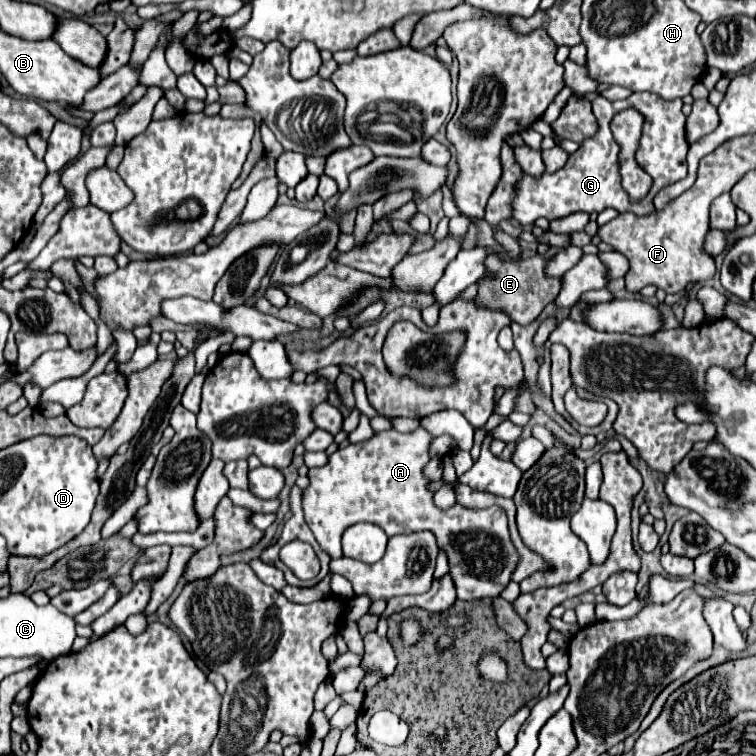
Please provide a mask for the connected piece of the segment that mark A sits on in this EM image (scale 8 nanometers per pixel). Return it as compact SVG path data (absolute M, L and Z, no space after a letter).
M419 426L415 432L401 434L401 432L379 432L367 442L349 444L345 448L339 448L335 454L329 456L329 462L321 468L313 468L309 472L309 488L303 490L303 510L305 520L315 534L315 540L319 546L331 556L341 558L341 536L343 530L357 522L371 522L385 530L385 534L397 536L397 534L409 534L409 532L421 532L429 530L437 538L437 548L447 554L449 560L449 576L457 588L459 600L481 600L483 598L483 582L511 582L511 574L517 568L517 550L511 542L509 528L507 528L507 516L499 506L473 510L465 508L461 504L451 506L449 510L441 510L433 504L433 490L429 490L431 480L423 474L423 468L427 466L429 458L429 446L435 436L431 436L423 426Z

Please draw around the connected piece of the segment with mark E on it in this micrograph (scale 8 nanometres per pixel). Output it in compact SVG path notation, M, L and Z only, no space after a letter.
M489 254L489 258L485 258L485 278L479 282L477 302L481 306L505 310L521 326L531 324L561 290L561 278L549 278L545 274L549 258L551 256L533 256L523 258L521 262L509 262L503 260L499 254Z

